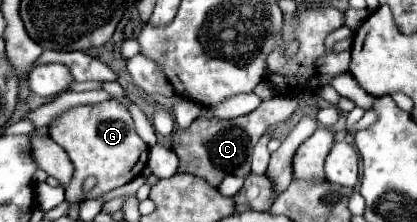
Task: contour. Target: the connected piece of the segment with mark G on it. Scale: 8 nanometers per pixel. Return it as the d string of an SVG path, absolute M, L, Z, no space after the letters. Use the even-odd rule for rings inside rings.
M116 100L68 108L66 112L58 114L52 120L50 132L52 132L52 140L66 150L70 162L74 164L74 176L66 184L66 198L70 200L98 196L102 192L124 186L136 176L140 176L142 170L146 168L148 146L138 138L130 112ZM88 176L96 176L98 182L92 190L86 192L84 180Z

